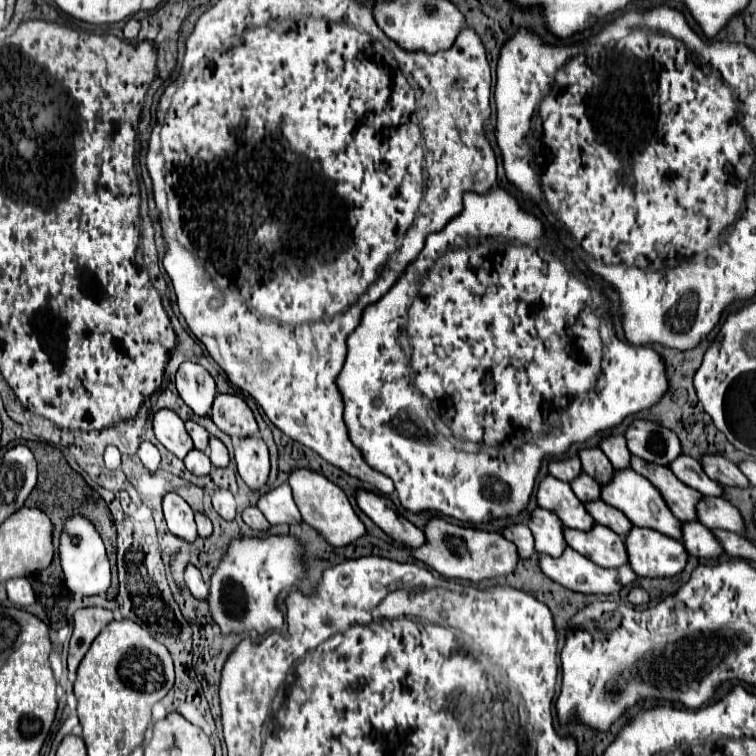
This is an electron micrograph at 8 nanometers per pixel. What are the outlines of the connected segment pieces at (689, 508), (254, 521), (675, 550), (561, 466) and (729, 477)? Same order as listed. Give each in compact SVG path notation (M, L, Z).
M632 456L630 458L630 468L634 468L638 474L642 474L644 478L650 478L650 482L658 488L658 492L662 494L666 506L670 508L670 512L680 520L680 522L690 522L696 520L696 512L694 506L698 502L698 498L702 496L700 492L692 490L690 486L684 486L668 466L658 466L654 462L646 462L642 458Z
M248 506L242 510L242 520L252 528L252 530L268 530L270 524L266 522L266 518L262 516L262 512L256 506Z
M634 526L626 536L628 564L638 576L662 578L682 572L686 566L686 550L674 540L654 530Z
M570 456L570 458L562 458L562 460L550 460L548 472L558 480L570 482L570 478L576 478L578 472L582 472L582 466L576 456Z
M704 454L704 456L700 456L700 464L702 464L702 470L706 474L710 474L710 480L714 480L722 486L740 486L740 488L750 486L750 482L738 470L738 466L720 454L716 454L716 456Z

